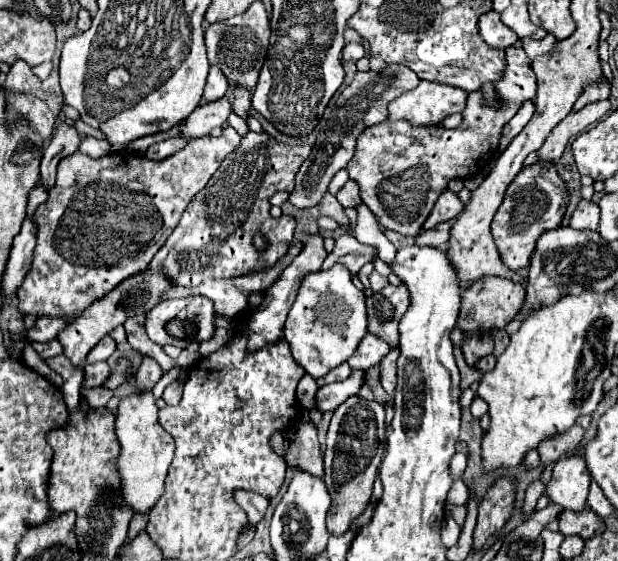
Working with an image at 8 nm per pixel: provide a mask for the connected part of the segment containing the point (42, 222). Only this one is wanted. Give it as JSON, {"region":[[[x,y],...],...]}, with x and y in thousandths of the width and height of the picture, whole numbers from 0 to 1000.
{"region":[[[366,226],[356,244],[307,248],[298,266],[262,287],[243,287],[210,269],[159,283],[129,269],[104,280],[78,358],[55,380],[61,433],[49,487],[26,522],[32,558],[120,569],[194,501],[236,483],[311,351],[337,326],[359,283],[385,262],[388,248],[375,226]]]}

